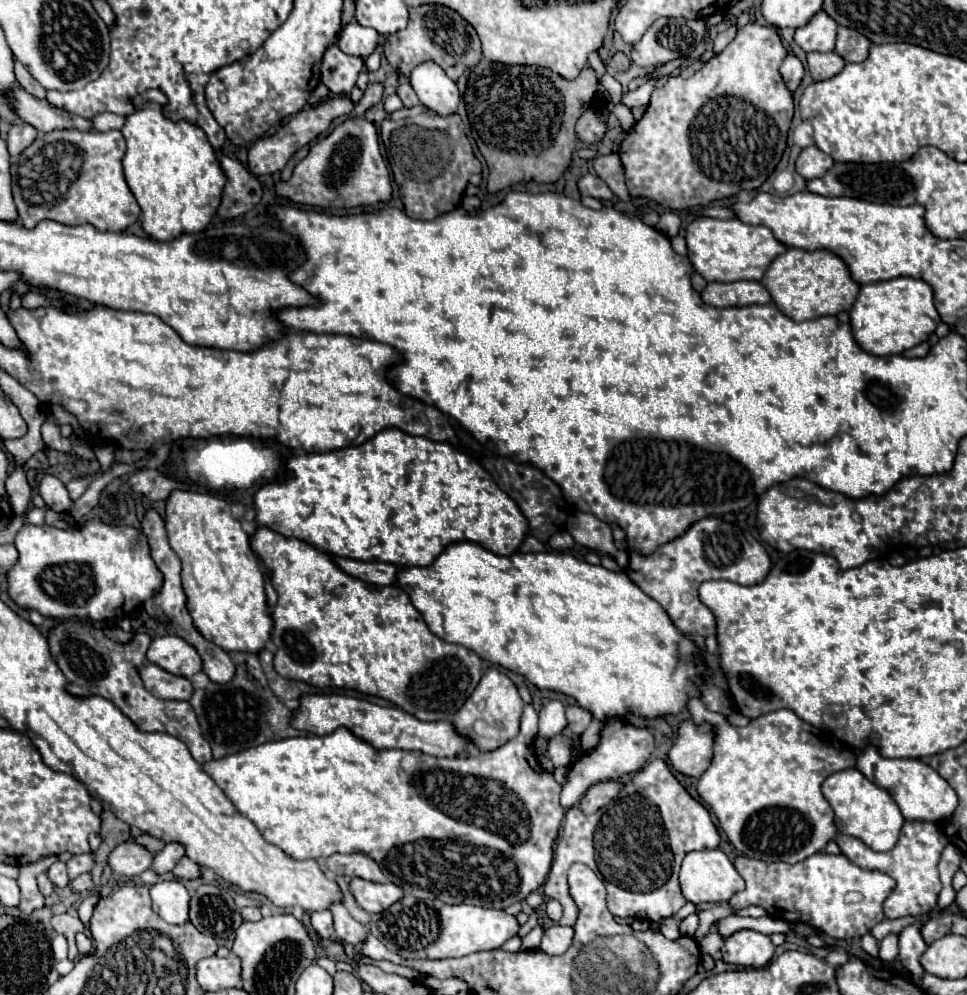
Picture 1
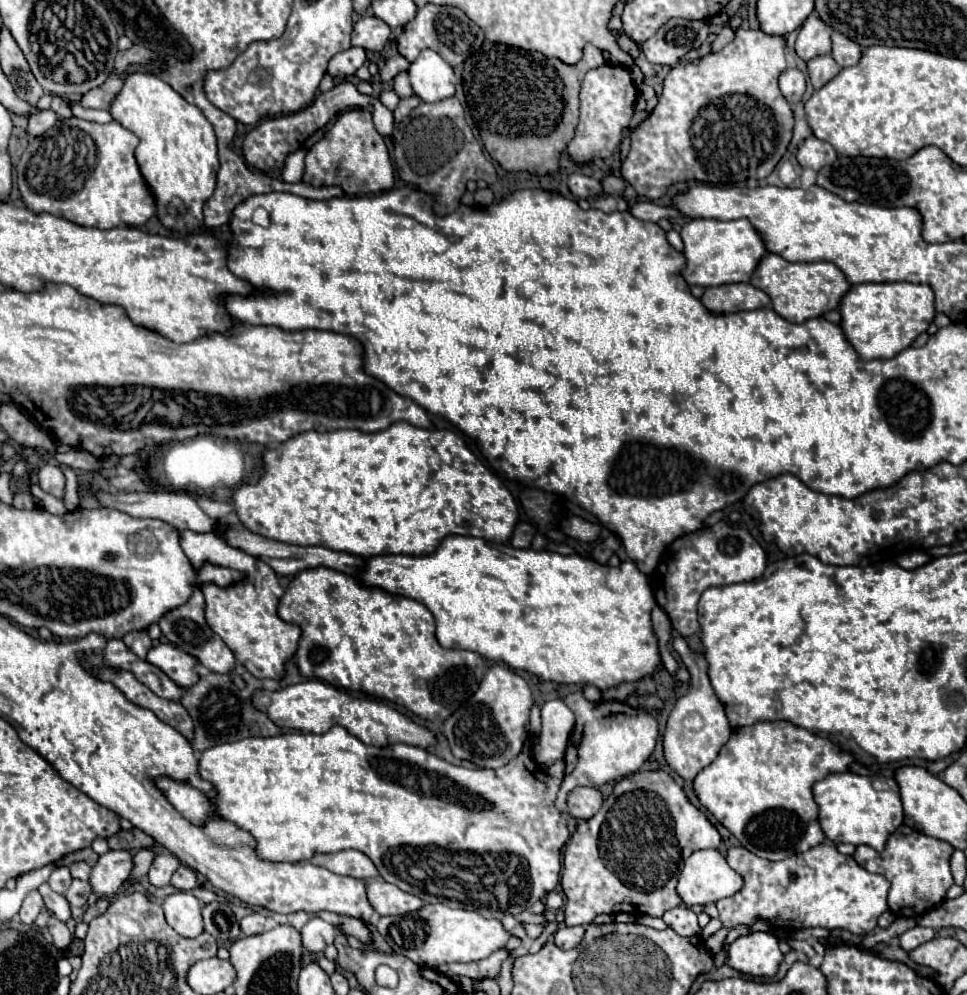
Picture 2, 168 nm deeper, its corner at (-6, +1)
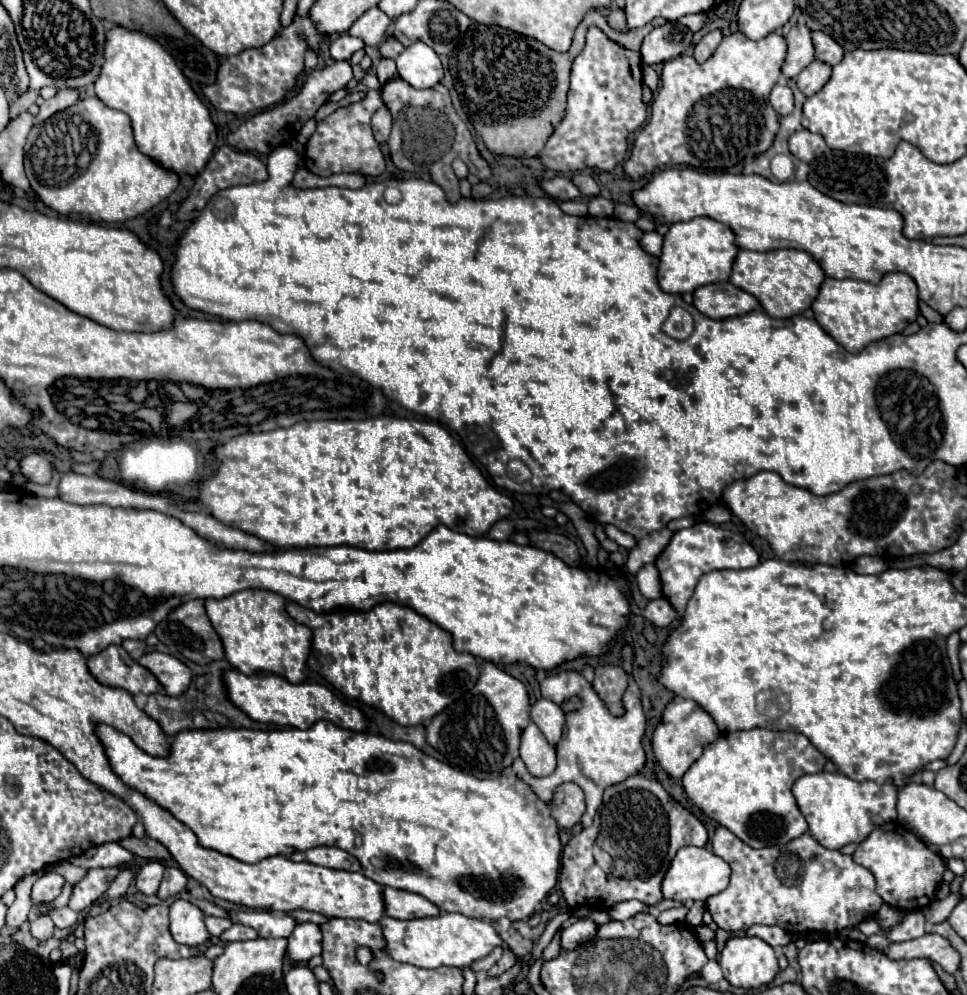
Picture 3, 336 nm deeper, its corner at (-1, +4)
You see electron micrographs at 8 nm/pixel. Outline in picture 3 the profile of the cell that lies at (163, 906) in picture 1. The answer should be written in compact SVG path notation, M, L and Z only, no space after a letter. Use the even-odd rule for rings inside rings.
M176 900L170 906L170 932L184 946L200 946L210 938L202 910L186 900Z

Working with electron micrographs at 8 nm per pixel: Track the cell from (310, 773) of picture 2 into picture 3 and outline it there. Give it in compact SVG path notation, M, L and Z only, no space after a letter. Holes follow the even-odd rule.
M320 720L320 722L316 722L316 724L312 724L310 728L306 728L306 730L300 730L300 728L278 728L278 730L248 730L248 728L210 728L210 730L182 730L182 732L178 732L178 734L174 734L172 736L172 742L170 742L170 754L168 756L164 756L164 758L160 758L160 756L150 756L150 754L146 754L144 750L140 750L126 734L122 734L122 732L118 732L118 730L114 730L112 726L108 726L108 724L96 724L96 728L94 728L94 734L98 736L98 740L100 740L100 744L104 746L104 752L106 752L106 756L108 756L108 762L110 762L110 768L112 768L112 772L128 786L128 788L132 788L132 790L136 790L136 792L140 792L140 794L144 794L146 798L150 798L154 804L158 804L160 808L164 808L164 810L168 810L176 820L180 820L184 826L188 826L194 834L196 834L196 838L198 838L198 844L200 846L204 846L204 848L212 848L212 850L216 850L216 852L222 852L222 854L228 854L228 856L232 856L232 858L238 858L238 860L242 860L242 862L248 862L248 864L254 864L254 862L260 862L260 860L264 860L264 858L270 858L270 856L290 856L292 852L298 852L298 850L308 850L308 848L314 848L314 846L336 846L336 848L344 848L346 852L352 852L352 856L360 862L360 866L362 866L362 872L364 872L364 876L368 876L370 880L374 880L374 882L378 882L378 884L382 884L382 886L392 886L392 888L400 888L400 890L408 890L408 892L414 892L414 894L420 894L420 896L424 896L424 898L428 898L432 904L436 904L442 912L460 912L460 914L464 914L464 916L470 916L470 918L478 918L478 920L500 920L500 918L508 918L510 922L516 922L516 920L528 920L534 912L536 912L536 908L538 908L538 904L552 892L552 888L556 886L556 882L558 882L558 870L560 870L560 852L562 852L562 844L560 844L560 838L558 838L558 826L556 826L556 820L552 820L552 814L550 814L550 806L546 804L546 802L542 802L522 780L518 780L518 776L508 768L506 772L502 772L502 776L498 776L498 778L486 778L486 780L478 780L478 778L474 778L474 776L470 776L470 774L466 774L466 772L460 772L460 770L456 770L456 768L452 768L452 766L448 766L448 764L442 764L442 762L438 762L436 758L432 758L432 756L428 756L428 754L424 754L424 752L420 752L418 748L414 748L412 744L408 744L408 742L394 742L394 740L390 740L390 738L384 738L384 736L380 736L380 734L370 734L370 732L354 732L354 730L346 730L346 728L340 728L340 726L336 726L336 724L332 724L332 722L326 722L326 720Z

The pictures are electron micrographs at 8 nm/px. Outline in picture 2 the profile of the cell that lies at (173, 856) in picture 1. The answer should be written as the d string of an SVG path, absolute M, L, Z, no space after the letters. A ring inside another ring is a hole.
M171 853L157 855L153 865L151 865L151 869L149 869L149 881L151 881L151 885L155 885L155 887L167 885L179 865L181 865L181 861L175 855L171 855Z

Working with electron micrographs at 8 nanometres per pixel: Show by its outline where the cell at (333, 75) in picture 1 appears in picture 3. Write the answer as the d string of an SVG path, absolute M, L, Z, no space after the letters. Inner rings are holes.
M342 34L330 44L330 54L334 60L350 60L350 56L360 48L364 48L364 42L360 38L354 38L350 34Z

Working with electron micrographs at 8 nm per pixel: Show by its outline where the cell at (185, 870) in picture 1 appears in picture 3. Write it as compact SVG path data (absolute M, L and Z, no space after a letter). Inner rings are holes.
M168 866L166 872L164 872L164 880L162 880L160 890L158 890L156 896L160 900L166 900L168 896L176 896L178 892L182 892L186 888L186 882L188 882L188 878L186 878L186 874L180 868Z

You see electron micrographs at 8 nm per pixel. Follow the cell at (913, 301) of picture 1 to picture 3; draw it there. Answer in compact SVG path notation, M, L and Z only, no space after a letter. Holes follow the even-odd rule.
M902 272L884 274L878 284L824 278L818 296L812 302L812 312L822 330L830 334L840 346L844 346L848 352L860 352L864 344L902 332L908 322L916 320L918 290L914 280Z

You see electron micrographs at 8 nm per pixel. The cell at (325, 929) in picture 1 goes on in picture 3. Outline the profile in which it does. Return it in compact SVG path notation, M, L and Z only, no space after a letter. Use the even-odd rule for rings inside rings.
M298 924L288 936L286 954L292 962L308 962L312 956L322 952L322 932L318 924Z

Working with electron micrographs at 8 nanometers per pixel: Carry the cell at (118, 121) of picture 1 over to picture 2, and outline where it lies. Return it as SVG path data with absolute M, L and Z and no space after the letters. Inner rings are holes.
M73 105L71 107L73 115L79 117L79 119L85 119L85 121L93 121L93 123L111 123L113 117L109 111L101 111L101 109L83 109L79 105Z

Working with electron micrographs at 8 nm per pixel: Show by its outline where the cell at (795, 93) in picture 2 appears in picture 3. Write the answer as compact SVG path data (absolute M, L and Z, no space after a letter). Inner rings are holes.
M778 82L778 84L772 88L770 104L772 104L772 108L776 110L776 114L778 114L778 116L788 116L788 114L792 112L794 98L792 98L790 88L788 88L784 82Z

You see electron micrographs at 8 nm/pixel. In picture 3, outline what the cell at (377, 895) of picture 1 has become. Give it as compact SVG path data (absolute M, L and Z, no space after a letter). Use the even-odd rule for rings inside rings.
M384 888L384 902L386 902L386 914L398 920L412 920L440 914L438 906L434 906L430 900L406 890Z

